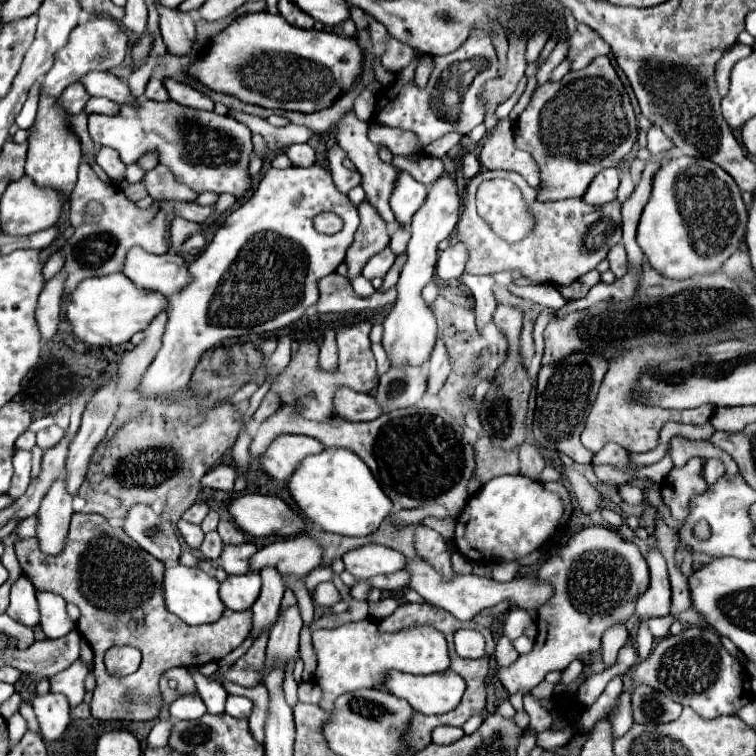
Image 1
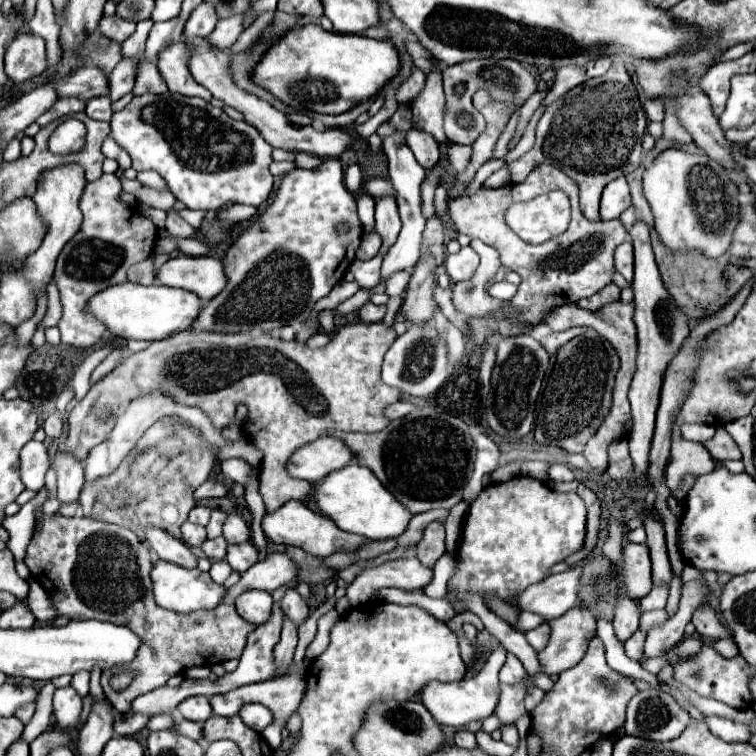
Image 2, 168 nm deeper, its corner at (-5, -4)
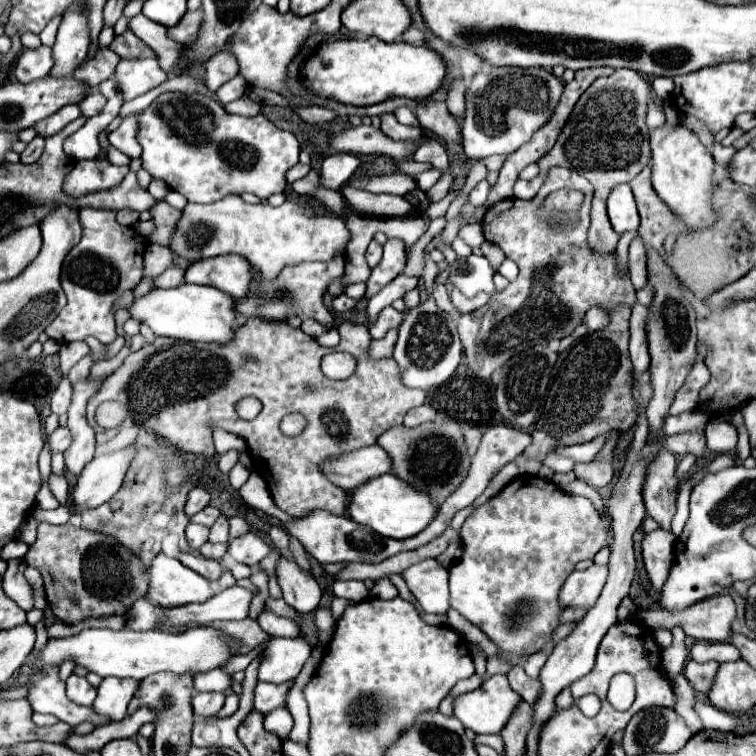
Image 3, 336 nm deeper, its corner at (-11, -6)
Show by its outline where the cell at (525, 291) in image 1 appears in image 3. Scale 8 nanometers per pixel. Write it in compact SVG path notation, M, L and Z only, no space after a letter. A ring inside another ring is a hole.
M469 255L465 259L457 259L449 271L449 279L453 281L453 285L467 297L477 295L479 291L489 295L496 293L491 277L493 269L483 255Z

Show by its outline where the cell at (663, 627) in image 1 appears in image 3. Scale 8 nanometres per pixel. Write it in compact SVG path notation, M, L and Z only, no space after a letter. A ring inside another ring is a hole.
M727 593L707 597L695 603L695 607L681 611L679 615L667 615L667 611L659 611L659 607L637 611L635 615L635 621L647 627L659 623L665 629L673 629L675 625L681 625L687 637L705 641L727 641L733 619L735 619L735 603Z

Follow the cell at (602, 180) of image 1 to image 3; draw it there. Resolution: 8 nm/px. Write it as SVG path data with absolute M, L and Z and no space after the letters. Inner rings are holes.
M627 183L617 185L607 199L607 213L611 219L613 229L621 235L629 229L637 229L639 227L639 215L637 215L637 207L635 207L635 199L631 193L631 187Z

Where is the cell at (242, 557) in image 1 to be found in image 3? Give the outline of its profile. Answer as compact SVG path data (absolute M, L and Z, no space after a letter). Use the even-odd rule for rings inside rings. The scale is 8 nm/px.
M247 533L247 535L241 535L239 539L233 539L227 549L231 559L249 567L259 565L259 561L265 555L269 555L269 551L271 551L271 545L265 539L257 537L255 533Z

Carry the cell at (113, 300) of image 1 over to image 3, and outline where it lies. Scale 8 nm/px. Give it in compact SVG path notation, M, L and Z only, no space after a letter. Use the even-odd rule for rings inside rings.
M181 283L175 289L153 289L143 297L133 299L127 307L131 319L139 323L147 323L147 327L157 337L171 337L183 341L217 341L227 343L231 339L231 331L235 331L235 301L227 297L227 293L205 287L205 285L187 285Z

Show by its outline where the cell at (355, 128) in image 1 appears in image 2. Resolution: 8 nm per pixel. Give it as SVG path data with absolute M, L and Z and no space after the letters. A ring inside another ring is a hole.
M377 197L375 199L375 231L381 235L383 245L379 253L385 253L389 245L397 239L397 233L401 231L401 219L397 213L397 203L393 197Z

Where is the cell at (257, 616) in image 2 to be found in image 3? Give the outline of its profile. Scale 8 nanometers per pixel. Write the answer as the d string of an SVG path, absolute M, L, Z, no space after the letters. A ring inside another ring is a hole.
M263 607L263 611L257 615L257 623L269 637L297 637L299 635L299 627L293 621L275 615L267 607Z

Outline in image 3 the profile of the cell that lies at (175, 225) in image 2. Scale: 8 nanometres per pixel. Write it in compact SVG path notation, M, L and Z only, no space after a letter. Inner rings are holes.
M161 201L155 205L155 209L151 209L151 215L153 215L153 221L157 225L155 233L151 233L151 241L157 243L157 245L165 245L169 247L171 241L173 241L173 233L177 229L177 223L181 219L181 211L171 207L169 203Z

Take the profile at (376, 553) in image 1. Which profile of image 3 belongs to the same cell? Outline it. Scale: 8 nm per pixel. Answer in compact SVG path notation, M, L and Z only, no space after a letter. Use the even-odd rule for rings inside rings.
M425 559L403 571L409 591L427 613L447 613L449 609L449 571L437 559Z

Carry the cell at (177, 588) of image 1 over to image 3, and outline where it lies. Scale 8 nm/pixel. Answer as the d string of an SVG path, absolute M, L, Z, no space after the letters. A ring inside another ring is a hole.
M159 553L149 567L149 599L165 609L203 603L215 595L211 581L173 557Z

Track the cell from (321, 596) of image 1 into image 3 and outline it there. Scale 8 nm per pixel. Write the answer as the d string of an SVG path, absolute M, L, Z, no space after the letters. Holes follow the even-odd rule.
M337 579L333 583L333 593L337 597L343 597L343 599L353 599L355 603L363 601L369 595L363 581L341 581L341 579Z

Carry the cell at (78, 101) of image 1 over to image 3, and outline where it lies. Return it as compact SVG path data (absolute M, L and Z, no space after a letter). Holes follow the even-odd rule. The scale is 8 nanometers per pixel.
M67 105L67 107L61 107L55 115L49 115L47 119L41 119L35 129L41 137L49 137L49 135L55 135L57 131L61 131L69 121L77 119L81 115L81 109L79 105Z

